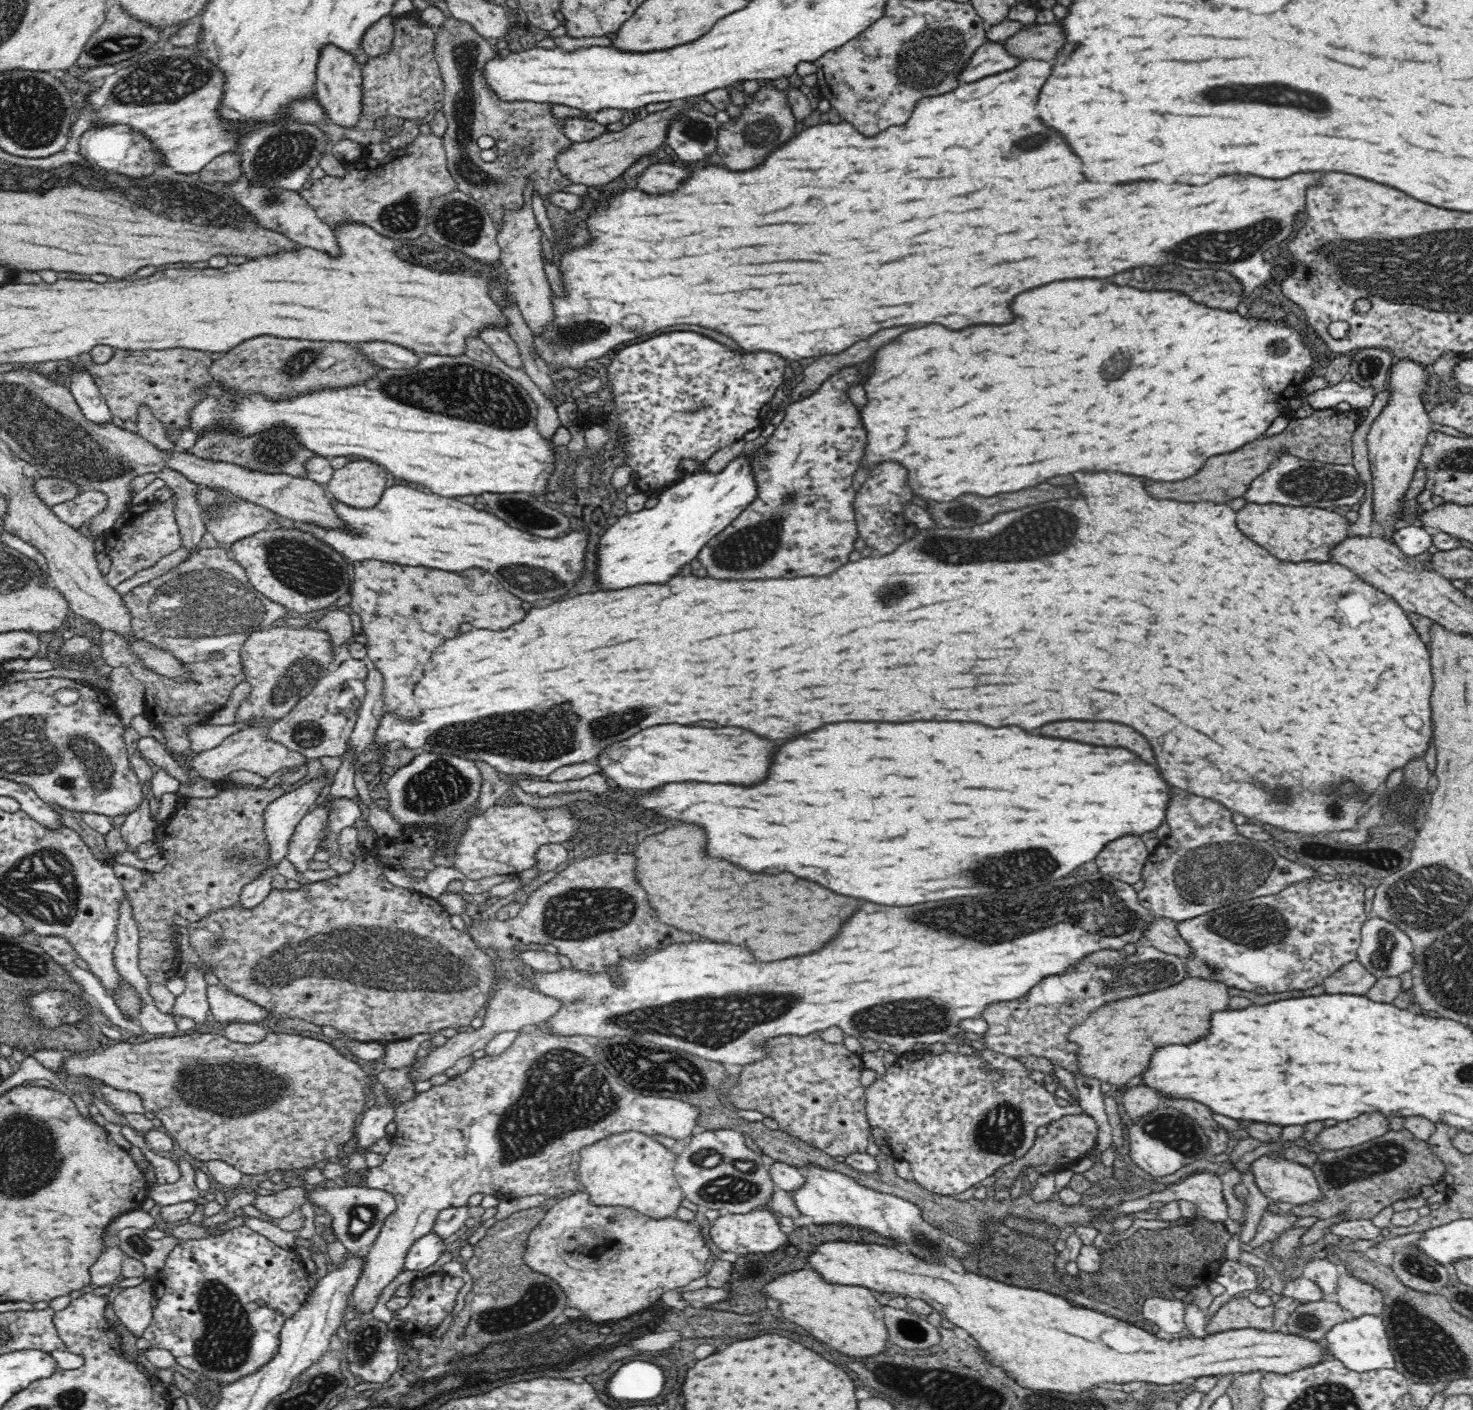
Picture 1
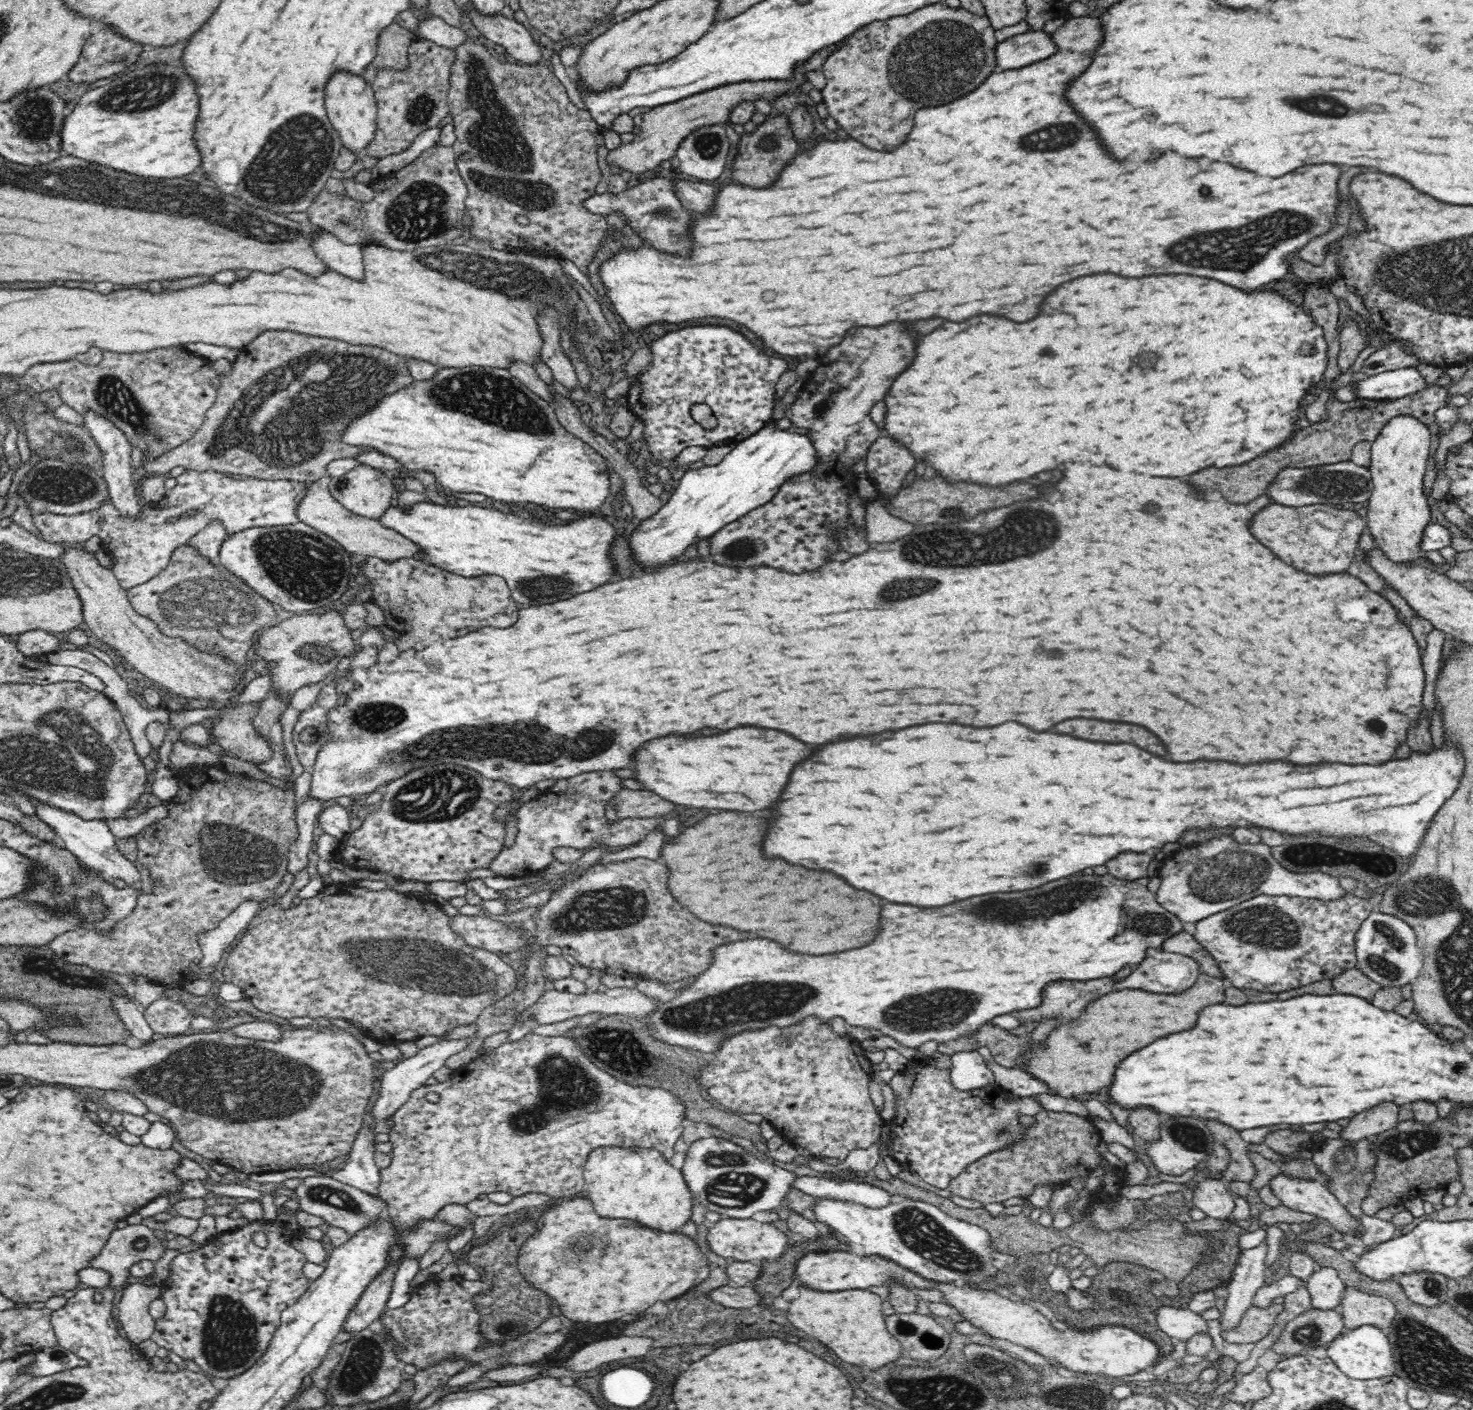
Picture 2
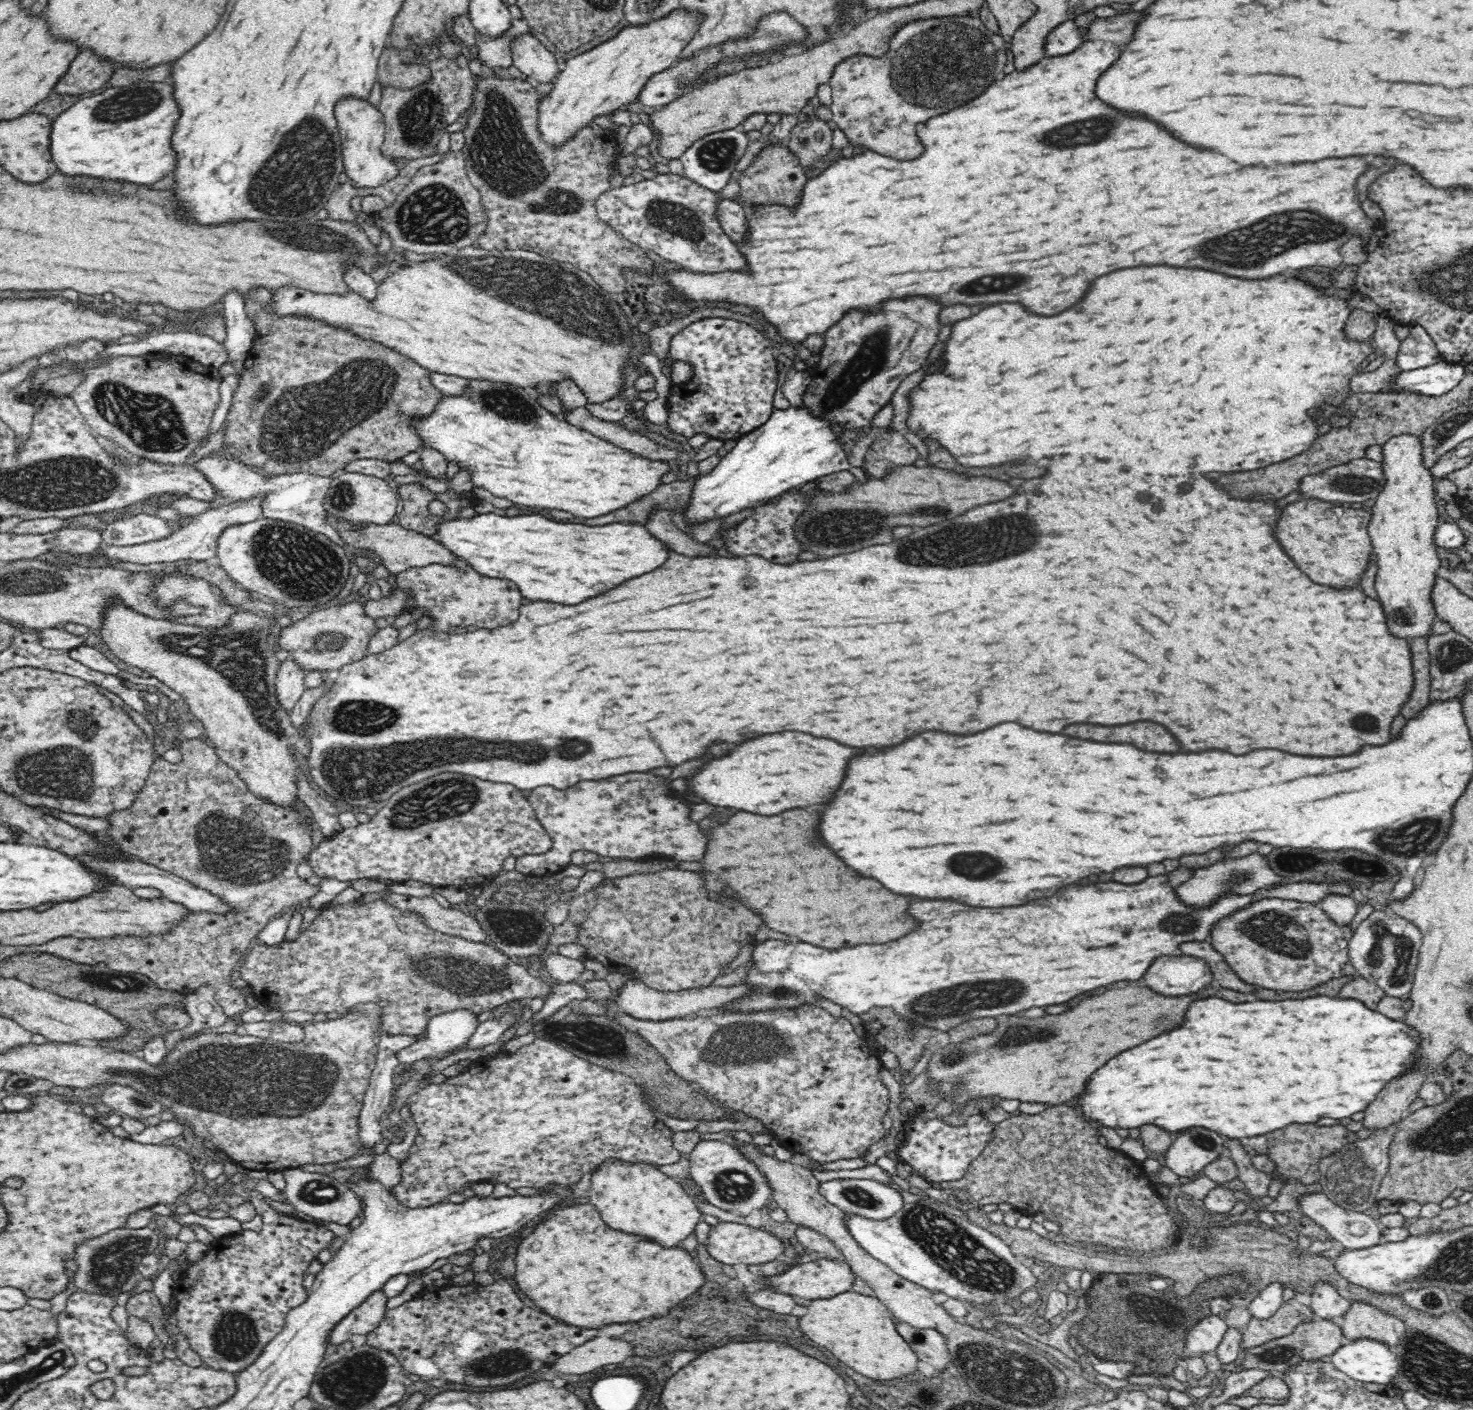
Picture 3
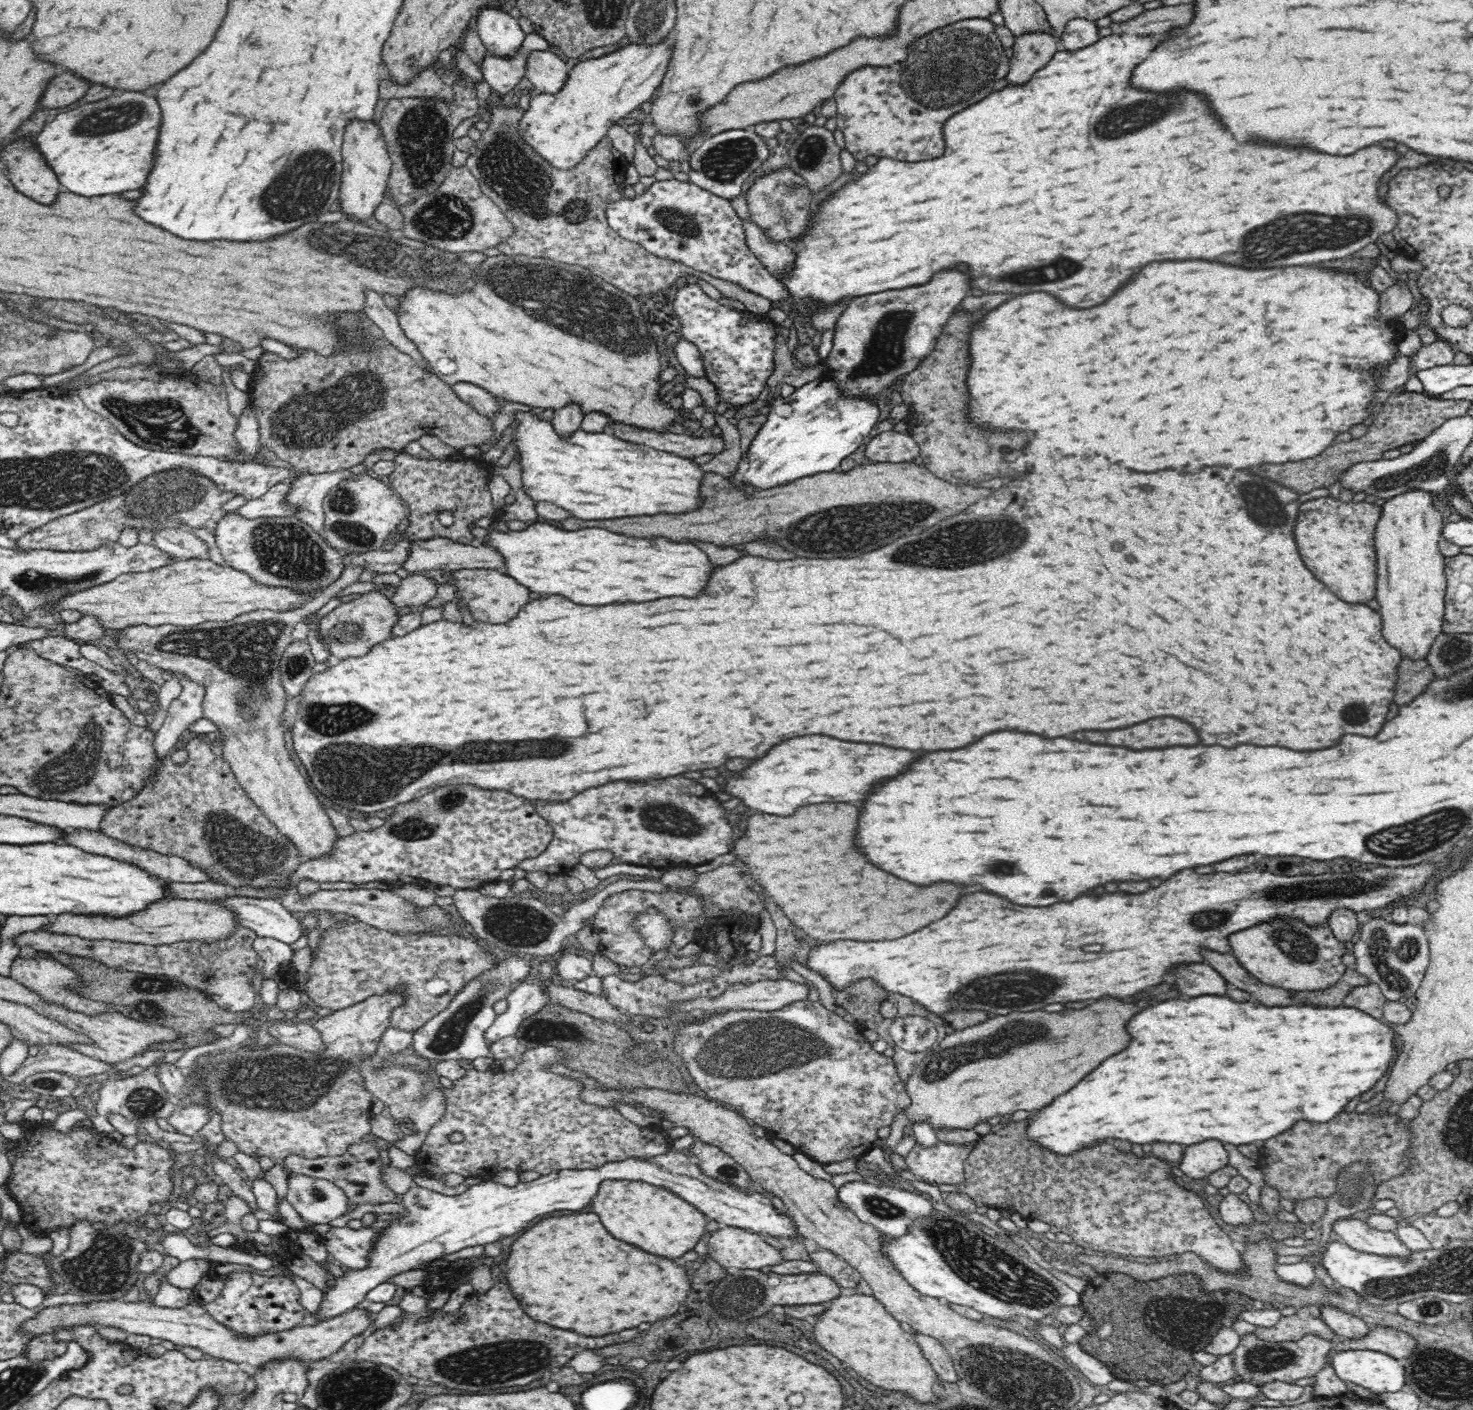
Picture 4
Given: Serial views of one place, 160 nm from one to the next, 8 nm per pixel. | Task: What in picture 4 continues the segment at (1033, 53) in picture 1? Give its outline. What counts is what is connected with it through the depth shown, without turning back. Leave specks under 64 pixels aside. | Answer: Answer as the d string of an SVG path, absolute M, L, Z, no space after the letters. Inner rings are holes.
M1192 4L1162 6L1156 10L1146 10L1140 16L1122 22L1112 21L1105 32L1109 34L1162 34L1176 26L1186 26L1192 20Z

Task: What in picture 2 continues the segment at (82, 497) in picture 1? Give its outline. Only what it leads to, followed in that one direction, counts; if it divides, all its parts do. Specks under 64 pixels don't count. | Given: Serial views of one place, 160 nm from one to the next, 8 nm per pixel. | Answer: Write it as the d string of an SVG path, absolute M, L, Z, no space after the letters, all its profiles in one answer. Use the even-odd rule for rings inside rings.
M186 470L175 480L176 486L167 491L167 495L162 500L148 506L140 506L141 514L136 517L122 517L120 510L117 510L111 499L106 498L100 502L98 508L89 510L89 512L74 515L44 512L34 515L33 522L41 532L42 538L51 543L85 542L90 540L92 536L101 538L102 548L108 551L115 560L111 566L114 576L122 588L129 589L138 586L138 584L144 584L146 580L150 580L162 572L168 566L174 549L180 546L182 542L189 542L198 531L201 531L212 521L218 521L224 525L226 538L252 527L286 526L287 524L298 523L296 506L298 506L300 498L304 498L306 488L310 486L310 483L291 480L269 481L252 477L249 477L248 480L236 480L223 476L222 473L216 471L198 472L194 470Z

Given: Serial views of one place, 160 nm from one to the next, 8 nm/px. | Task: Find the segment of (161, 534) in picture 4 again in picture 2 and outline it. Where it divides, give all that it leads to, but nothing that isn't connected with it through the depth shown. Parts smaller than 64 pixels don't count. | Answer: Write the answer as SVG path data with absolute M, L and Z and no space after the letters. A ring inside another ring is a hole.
M85 411L82 413L83 424L90 431L90 434L94 437L100 451L102 451L103 458L103 470L102 475L106 479L109 498L117 508L120 510L122 517L136 517L141 514L140 506L136 501L136 491L134 484L132 483L132 461L130 453L132 452L132 446L127 436L117 426L114 426L113 422L98 415L94 411Z

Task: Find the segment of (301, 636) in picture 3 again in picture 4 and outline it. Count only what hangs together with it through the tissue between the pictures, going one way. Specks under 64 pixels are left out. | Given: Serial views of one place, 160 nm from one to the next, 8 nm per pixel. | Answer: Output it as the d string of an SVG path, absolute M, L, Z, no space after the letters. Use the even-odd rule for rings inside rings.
M376 590L334 608L316 621L314 629L318 632L319 641L329 650L331 661L334 662L366 656L373 646L390 638L390 630L396 620L398 609L390 603L386 594Z

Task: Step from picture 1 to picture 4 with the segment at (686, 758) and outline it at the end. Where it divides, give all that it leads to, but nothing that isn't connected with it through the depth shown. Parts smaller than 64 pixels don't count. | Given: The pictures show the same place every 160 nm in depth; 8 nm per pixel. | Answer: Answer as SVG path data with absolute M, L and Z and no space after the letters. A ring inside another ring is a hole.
M798 736L770 748L770 752L746 770L724 780L722 790L740 798L748 808L764 814L790 816L796 808L818 802L864 800L874 784L900 774L918 752L888 748L882 744L854 744L830 736Z

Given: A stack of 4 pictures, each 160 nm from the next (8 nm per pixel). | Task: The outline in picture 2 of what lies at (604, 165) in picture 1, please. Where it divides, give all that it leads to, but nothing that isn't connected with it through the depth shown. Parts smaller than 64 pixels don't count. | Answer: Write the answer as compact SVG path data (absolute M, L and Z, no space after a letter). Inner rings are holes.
M835 44L831 47L823 48L806 60L805 63L798 65L795 68L792 80L759 80L727 84L689 96L685 99L680 99L678 102L651 108L649 112L643 113L640 132L634 135L631 141L620 143L617 147L608 150L606 156L607 165L610 168L617 168L619 172L626 170L626 172L634 175L642 174L647 170L656 168L660 162L670 160L676 154L678 144L694 128L728 122L730 108L734 108L738 102L742 102L742 100L753 102L754 100L758 100L758 98L764 98L764 100L768 101L771 98L780 96L780 94L784 94L784 92L796 92L797 87L807 81L804 77L804 72L808 72L808 70L820 70L822 64L824 64L824 60L826 60L826 56L830 56L838 46L839 44Z

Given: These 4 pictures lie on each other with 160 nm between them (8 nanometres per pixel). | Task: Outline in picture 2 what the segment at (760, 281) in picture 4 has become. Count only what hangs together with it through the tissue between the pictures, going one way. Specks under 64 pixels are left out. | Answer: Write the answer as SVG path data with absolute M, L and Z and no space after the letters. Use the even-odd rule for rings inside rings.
M655 178L640 183L629 190L624 189L619 194L598 194L584 198L582 205L588 212L594 214L610 214L618 212L630 220L630 226L636 234L650 242L658 250L666 250L678 256L688 256L692 252L692 242L688 236L688 226L692 222L692 214L688 214L680 200L674 195L674 183L668 178Z

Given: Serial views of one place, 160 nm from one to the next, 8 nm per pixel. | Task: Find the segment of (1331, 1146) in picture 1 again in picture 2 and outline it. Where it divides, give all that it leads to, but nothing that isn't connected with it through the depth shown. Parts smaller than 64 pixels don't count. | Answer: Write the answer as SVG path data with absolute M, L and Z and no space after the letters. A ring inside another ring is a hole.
M1382 1102L1350 1120L1350 1124L1338 1132L1344 1142L1360 1142L1386 1132L1398 1124L1398 1106Z

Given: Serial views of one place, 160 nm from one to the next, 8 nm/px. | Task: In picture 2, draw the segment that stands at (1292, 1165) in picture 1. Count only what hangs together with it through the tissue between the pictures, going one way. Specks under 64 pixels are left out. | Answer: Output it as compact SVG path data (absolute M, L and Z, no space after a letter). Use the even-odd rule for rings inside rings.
M1280 1172L1269 1180L1268 1185L1272 1193L1282 1201L1282 1205L1286 1206L1288 1210L1308 1212L1314 1217L1317 1216L1319 1220L1328 1220L1338 1232L1345 1234L1347 1239L1349 1239L1350 1234L1358 1232L1358 1219L1346 1211L1346 1207L1340 1203L1320 1179L1292 1178Z

